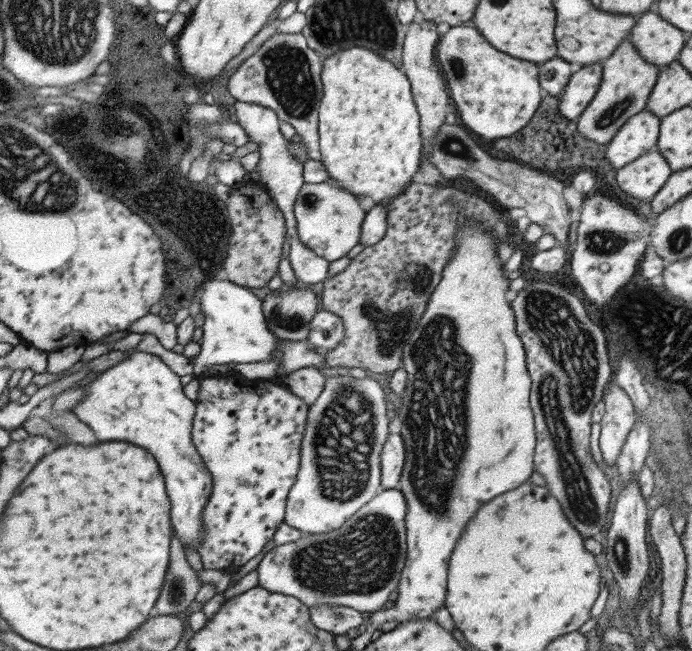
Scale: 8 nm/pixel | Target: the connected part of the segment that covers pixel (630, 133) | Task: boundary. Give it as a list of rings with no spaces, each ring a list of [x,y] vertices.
[[[644,109],[630,116],[605,145],[604,157],[613,168],[633,162],[656,146],[660,119]]]

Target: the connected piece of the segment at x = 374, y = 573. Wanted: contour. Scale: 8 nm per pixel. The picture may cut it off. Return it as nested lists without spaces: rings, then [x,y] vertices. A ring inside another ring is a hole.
[[[398,488],[384,489],[359,508],[355,514],[352,514],[339,528],[331,532],[322,532],[321,534],[302,533],[297,541],[279,546],[275,545],[274,548],[271,548],[271,550],[261,558],[261,561],[256,567],[258,586],[267,589],[269,592],[292,596],[296,598],[296,600],[299,600],[301,604],[305,604],[307,608],[317,608],[317,606],[347,606],[347,608],[351,608],[360,614],[363,612],[377,612],[377,610],[380,610],[385,602],[387,602],[389,592],[395,590],[399,578],[401,578],[401,570],[403,569],[406,558],[406,534],[403,522],[405,511],[406,504],[401,491]]]

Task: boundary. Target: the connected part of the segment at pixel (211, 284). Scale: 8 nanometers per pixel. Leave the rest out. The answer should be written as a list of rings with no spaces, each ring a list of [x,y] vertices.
[[[207,277],[198,286],[199,310],[203,315],[200,352],[192,359],[192,375],[200,378],[212,364],[224,365],[227,362],[245,364],[245,362],[261,362],[274,360],[279,363],[279,356],[275,355],[275,347],[279,339],[265,324],[262,315],[261,301],[246,287],[233,284],[228,280],[216,280]]]

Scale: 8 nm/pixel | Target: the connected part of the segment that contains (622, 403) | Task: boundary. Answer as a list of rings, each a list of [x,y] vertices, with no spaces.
[[[614,381],[609,382],[602,401],[604,414],[598,422],[600,425],[598,446],[604,460],[603,464],[608,473],[611,473],[636,416],[629,397]]]

